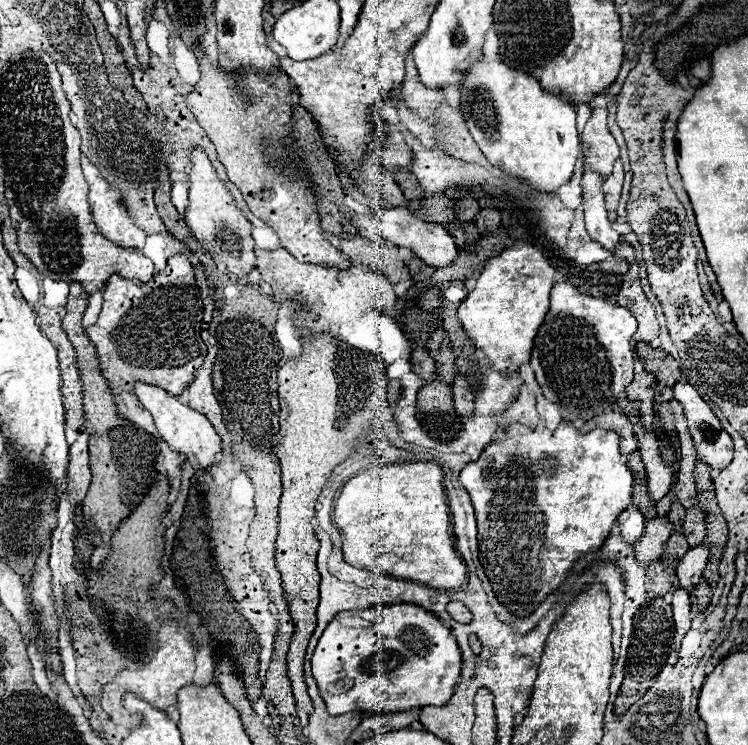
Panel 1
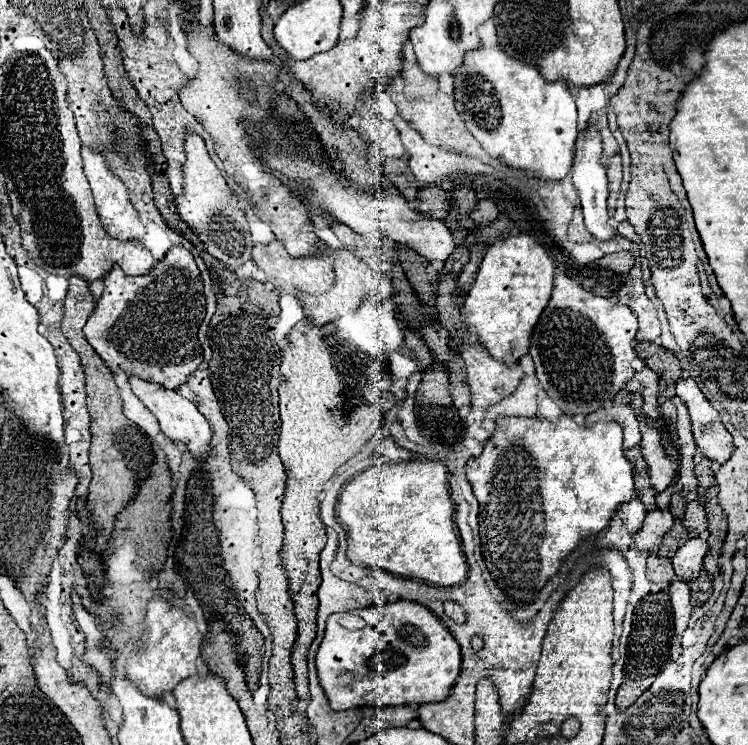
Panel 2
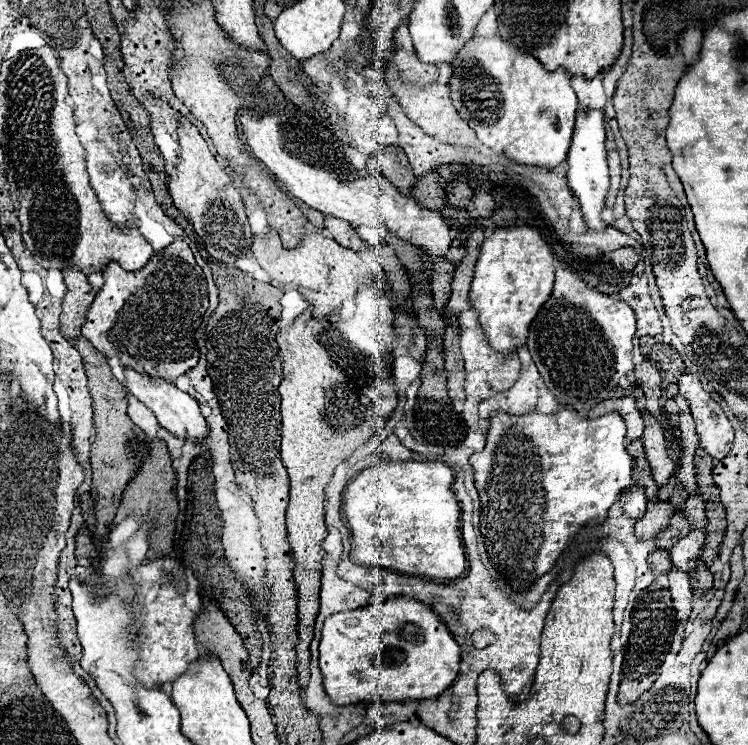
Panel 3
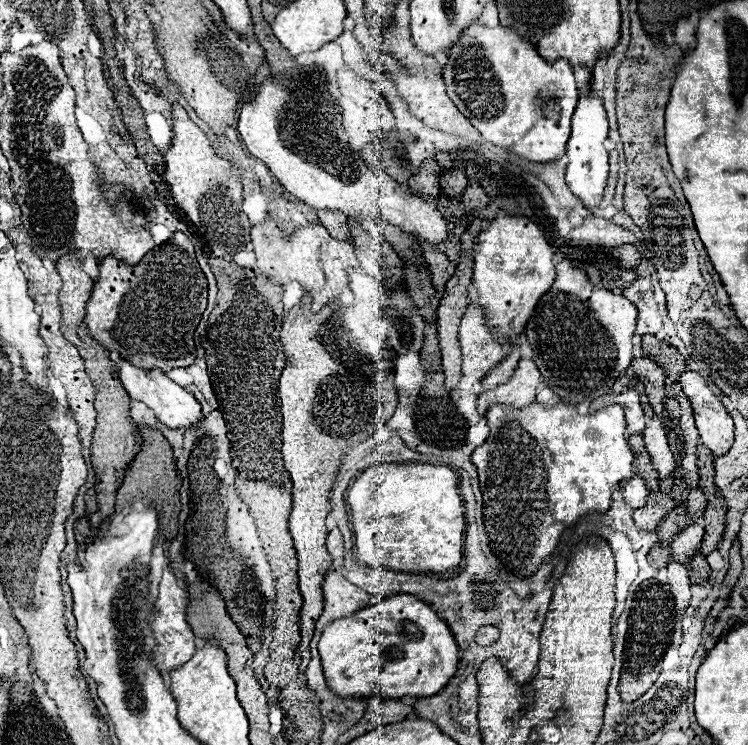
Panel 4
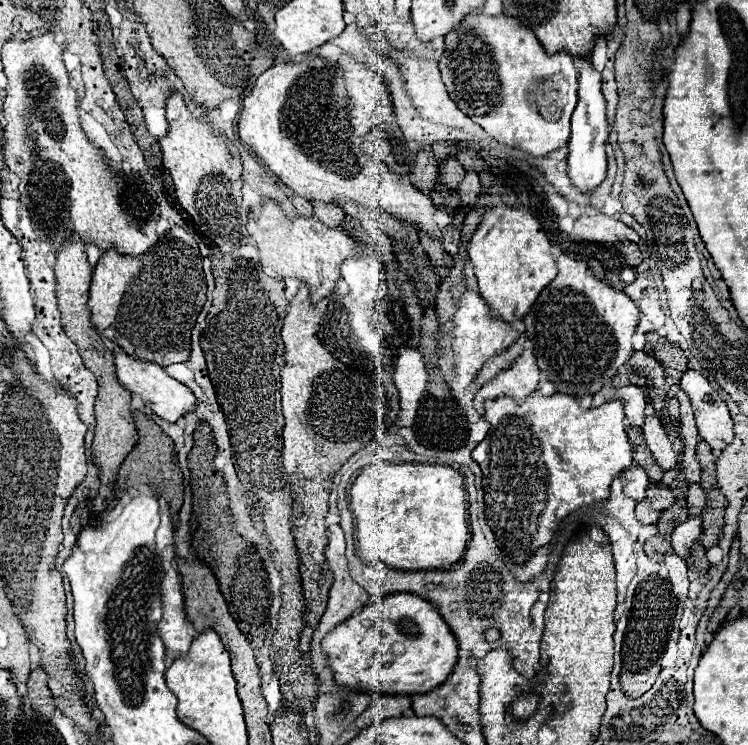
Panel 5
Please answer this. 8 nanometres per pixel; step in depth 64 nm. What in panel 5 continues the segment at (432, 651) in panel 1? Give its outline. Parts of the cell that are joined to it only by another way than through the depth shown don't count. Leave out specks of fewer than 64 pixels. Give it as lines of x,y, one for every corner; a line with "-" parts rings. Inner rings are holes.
390,594
386,596
382,602
378,604
370,604
370,606
364,606
360,614
344,620
342,624
338,624
324,640
322,640
322,646
324,646
324,652
328,654
328,662
332,666
332,672
334,672
334,680
338,684
346,684
346,688
360,688
362,692
368,692
368,690
378,690
382,694
422,694
422,692
430,692
434,690
436,686
440,686
450,674
452,674
452,668
456,666
458,662
458,644
456,644
456,638
454,634
450,632
448,624
444,622
444,618
438,614
438,610
424,598
416,596
416,594

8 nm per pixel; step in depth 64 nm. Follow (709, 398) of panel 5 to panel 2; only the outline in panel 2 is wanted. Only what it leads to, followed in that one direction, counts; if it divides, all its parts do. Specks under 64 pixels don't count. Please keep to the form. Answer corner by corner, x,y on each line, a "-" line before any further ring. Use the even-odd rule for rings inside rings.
680,378
676,382
676,396
680,396
688,406
698,450
708,456
708,460
724,464
732,454
732,436
726,430
720,412
706,400
692,378

